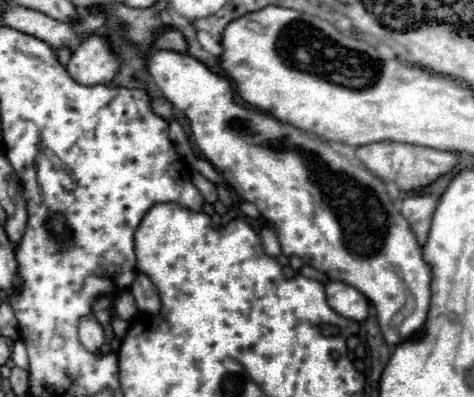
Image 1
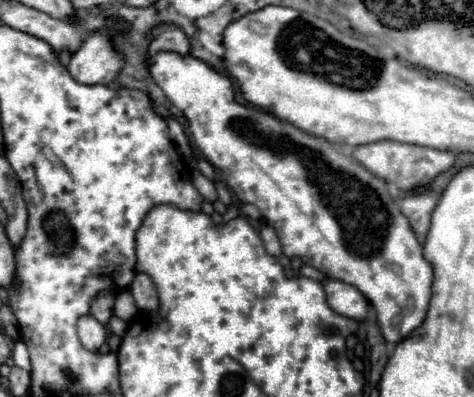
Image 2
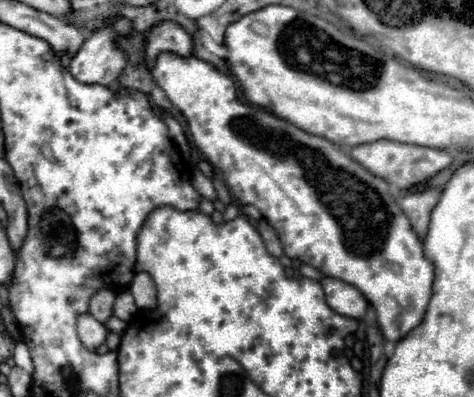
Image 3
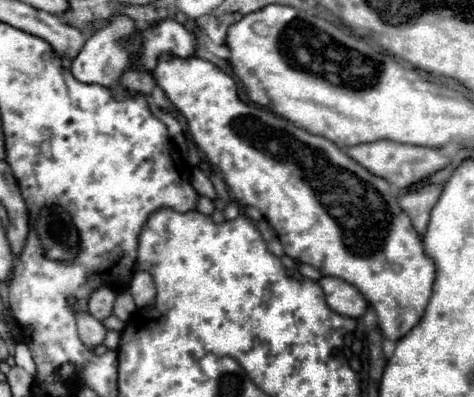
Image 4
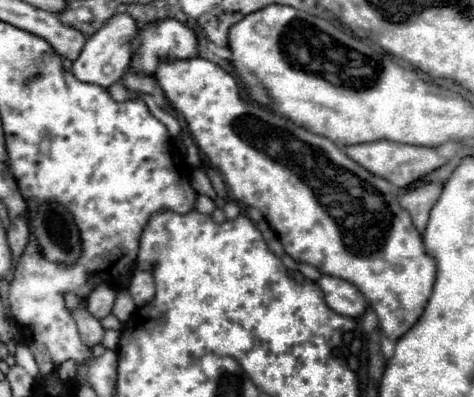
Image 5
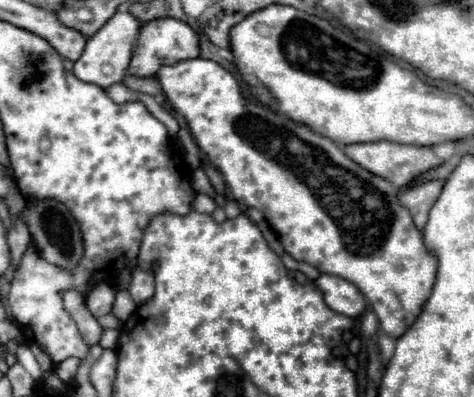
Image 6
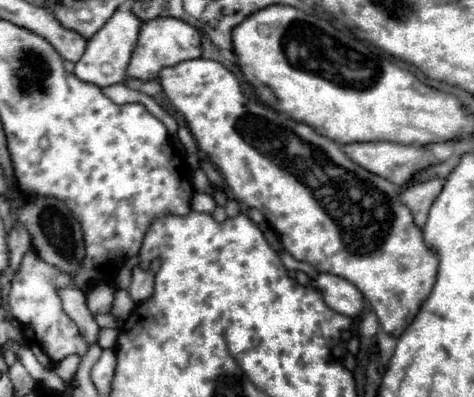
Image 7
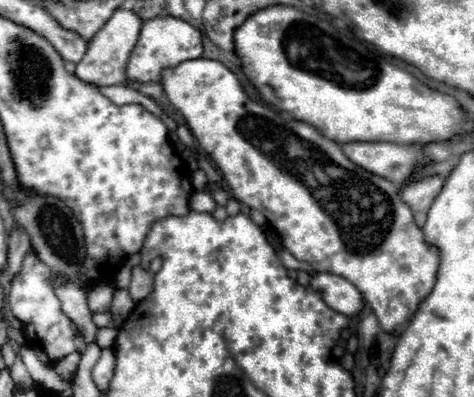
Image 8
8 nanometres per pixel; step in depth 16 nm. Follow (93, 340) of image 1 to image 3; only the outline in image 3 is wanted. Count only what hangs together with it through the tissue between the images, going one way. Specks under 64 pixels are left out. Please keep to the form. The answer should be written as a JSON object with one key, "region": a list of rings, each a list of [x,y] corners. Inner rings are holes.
{"region":[[[82,314],[78,318],[78,332],[80,332],[80,342],[88,348],[88,350],[96,350],[98,346],[104,344],[108,330],[90,314]]]}

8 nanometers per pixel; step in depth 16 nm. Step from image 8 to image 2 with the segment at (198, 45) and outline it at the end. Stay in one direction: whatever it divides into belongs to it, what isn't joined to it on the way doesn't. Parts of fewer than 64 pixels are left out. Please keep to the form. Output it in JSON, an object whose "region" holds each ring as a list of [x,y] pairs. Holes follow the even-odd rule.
{"region":[[[162,24],[151,32],[148,54],[156,54],[160,50],[174,50],[180,54],[188,54],[188,40],[184,40],[184,32],[173,24]]]}

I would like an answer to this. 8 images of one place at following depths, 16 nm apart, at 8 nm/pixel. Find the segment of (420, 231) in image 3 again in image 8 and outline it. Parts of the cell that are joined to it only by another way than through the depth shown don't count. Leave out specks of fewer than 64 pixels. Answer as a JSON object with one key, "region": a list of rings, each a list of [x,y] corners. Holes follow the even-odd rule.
{"region":[[[430,176],[430,178],[412,182],[406,188],[402,188],[400,198],[402,198],[404,204],[408,204],[412,208],[414,220],[416,220],[418,226],[424,226],[428,210],[430,210],[434,198],[440,194],[442,186],[444,186],[442,176]]]}

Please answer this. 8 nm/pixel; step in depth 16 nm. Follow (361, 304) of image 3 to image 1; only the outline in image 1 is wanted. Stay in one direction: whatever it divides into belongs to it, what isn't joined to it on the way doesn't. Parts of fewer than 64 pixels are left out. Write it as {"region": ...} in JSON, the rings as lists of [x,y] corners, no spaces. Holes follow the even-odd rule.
{"region":[[[330,280],[326,284],[326,296],[328,296],[328,304],[344,318],[356,320],[356,322],[364,322],[368,316],[368,298],[358,292],[356,288],[344,284],[344,282],[334,282]]]}

